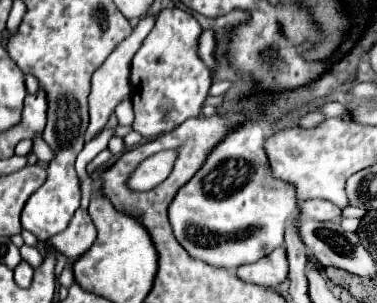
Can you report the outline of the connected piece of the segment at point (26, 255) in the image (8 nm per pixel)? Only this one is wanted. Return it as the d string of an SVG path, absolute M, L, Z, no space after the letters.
M25 244L20 248L20 254L22 259L28 262L33 269L37 268L44 259L36 247L31 247Z

